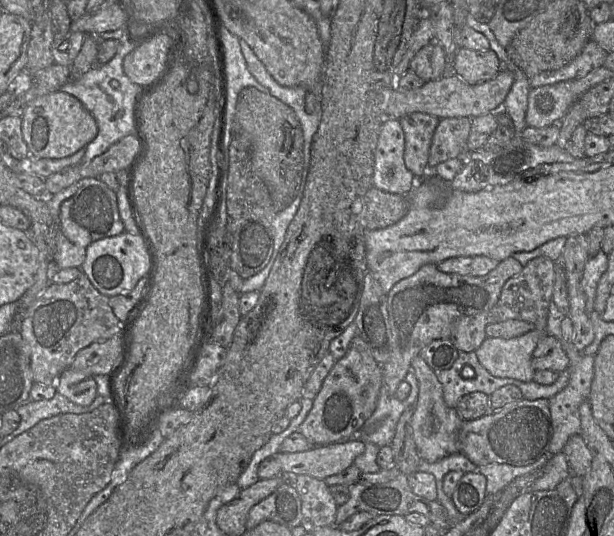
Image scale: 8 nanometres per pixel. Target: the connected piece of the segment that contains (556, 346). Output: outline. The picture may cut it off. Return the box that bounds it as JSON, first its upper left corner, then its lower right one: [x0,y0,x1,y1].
[532,334,569,373]

